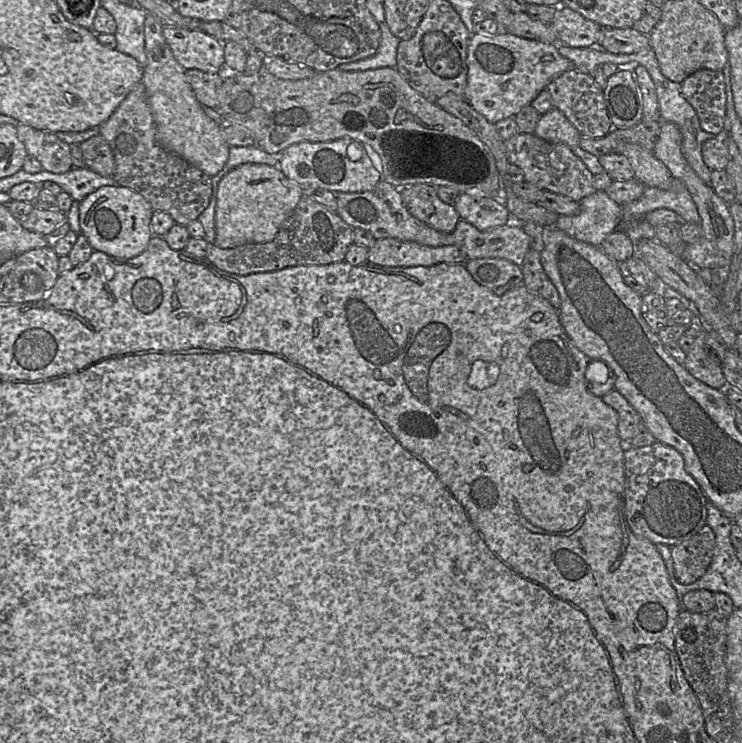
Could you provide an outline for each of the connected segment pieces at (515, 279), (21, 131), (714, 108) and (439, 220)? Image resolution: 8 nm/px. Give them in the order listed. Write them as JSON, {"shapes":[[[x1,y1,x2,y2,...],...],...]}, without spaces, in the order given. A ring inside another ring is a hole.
{"shapes":[[[502,258,467,259,465,268,480,285,496,295,523,284,521,266]],[[19,124,16,129,18,138,24,144,28,155,34,156,43,170,63,174,73,168,70,145,60,140,56,134,24,124]],[[699,69,681,83,681,91,695,110,702,130,718,135,725,119,725,81,722,70]],[[417,184,399,189,404,206,408,212,429,227,442,233,453,232,460,216,453,205,444,203,437,194,437,189,430,185]]]}

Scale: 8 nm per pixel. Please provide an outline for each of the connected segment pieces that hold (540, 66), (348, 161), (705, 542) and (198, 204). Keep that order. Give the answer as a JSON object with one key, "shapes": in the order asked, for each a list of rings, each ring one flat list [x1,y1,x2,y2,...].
{"shapes":[[[505,30,496,35,471,35,467,65,465,99,492,124,515,116,554,78,574,69,572,61,558,52,557,44,519,37]],[[351,138,292,144,283,151,278,167,288,179,303,188,304,194,315,189,327,189,333,193,366,192,381,181,381,174,373,166,363,144]],[[706,524,688,540,669,547,677,581,692,584,706,573,712,561,715,534]],[[142,81,99,127,99,135,108,142,114,156,112,177,118,185,141,194,154,211,168,213,176,224,187,226,199,218,211,200,212,177,157,142,156,124]]]}

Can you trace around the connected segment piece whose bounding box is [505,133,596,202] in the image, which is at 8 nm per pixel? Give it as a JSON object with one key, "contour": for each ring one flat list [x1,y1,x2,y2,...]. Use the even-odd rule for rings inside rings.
{"contour":[[517,133,505,141,505,147,509,163,520,167,525,181,539,189,564,195,577,202,596,191,594,175,571,148,563,143,552,143,535,134]]}

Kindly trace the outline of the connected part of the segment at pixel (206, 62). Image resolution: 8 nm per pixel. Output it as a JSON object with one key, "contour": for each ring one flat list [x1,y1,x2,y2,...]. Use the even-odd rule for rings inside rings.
{"contour":[[168,26,163,27,162,33,173,56,186,70,198,69,206,73,217,73,225,62,224,44,227,41,219,41,202,31]]}

